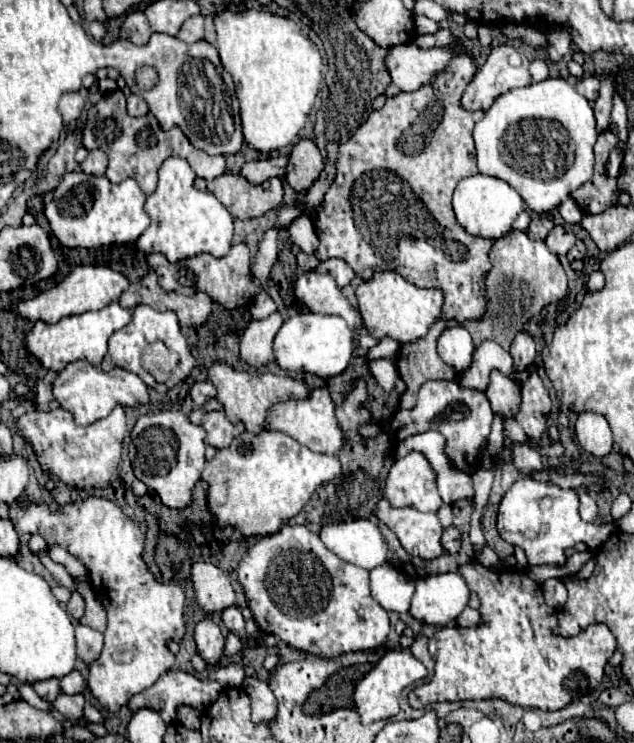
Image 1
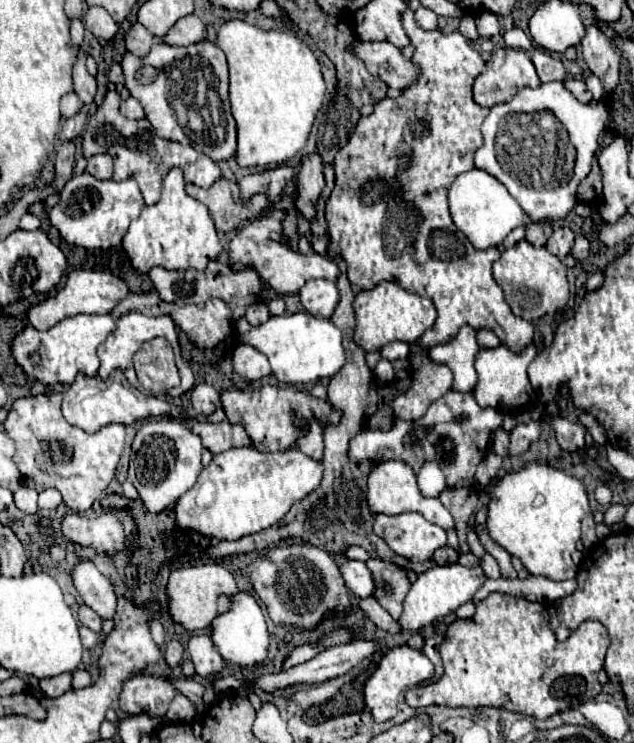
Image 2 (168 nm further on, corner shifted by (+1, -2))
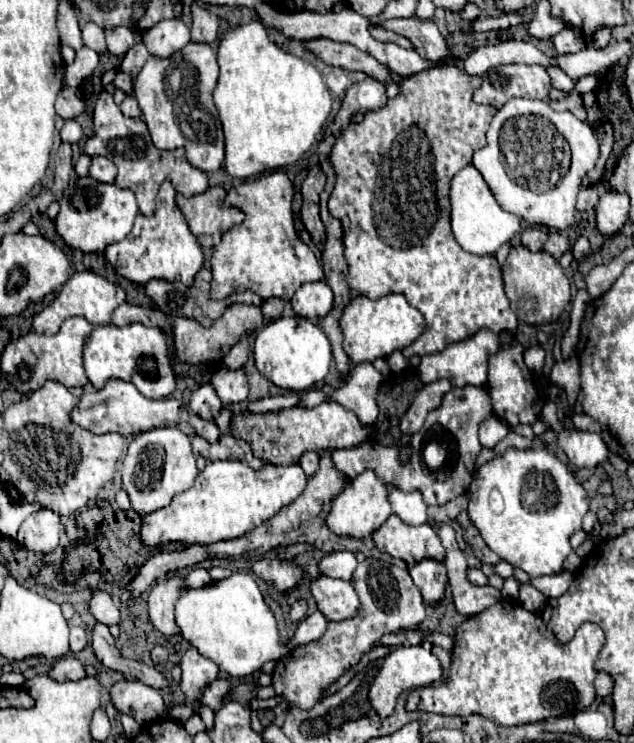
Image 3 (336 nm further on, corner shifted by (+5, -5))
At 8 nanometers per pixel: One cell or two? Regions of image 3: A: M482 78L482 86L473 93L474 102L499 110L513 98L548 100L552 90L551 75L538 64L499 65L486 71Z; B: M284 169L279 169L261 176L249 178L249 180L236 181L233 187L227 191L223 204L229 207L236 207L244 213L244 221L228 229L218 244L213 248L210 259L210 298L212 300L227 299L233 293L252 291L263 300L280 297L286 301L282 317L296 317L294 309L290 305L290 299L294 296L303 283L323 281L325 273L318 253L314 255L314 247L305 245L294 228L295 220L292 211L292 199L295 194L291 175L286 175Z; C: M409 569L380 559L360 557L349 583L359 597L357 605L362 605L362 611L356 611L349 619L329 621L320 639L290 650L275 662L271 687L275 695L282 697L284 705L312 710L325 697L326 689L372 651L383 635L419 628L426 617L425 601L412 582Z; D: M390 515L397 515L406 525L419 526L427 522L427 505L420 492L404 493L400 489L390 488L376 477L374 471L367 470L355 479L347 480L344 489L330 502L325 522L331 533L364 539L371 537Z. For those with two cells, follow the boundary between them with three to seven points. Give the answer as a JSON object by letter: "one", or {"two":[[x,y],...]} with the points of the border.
{"A":"one","B":"one","C":"one","D":{"two":[[390,488],[387,491],[387,502],[393,514]]}}

